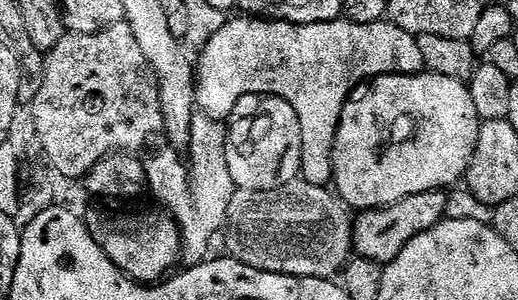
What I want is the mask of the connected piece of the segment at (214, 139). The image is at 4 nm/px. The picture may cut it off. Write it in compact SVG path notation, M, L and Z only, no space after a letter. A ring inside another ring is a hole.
M194 113L187 145L189 166L178 151L164 148L144 159L145 184L148 193L162 202L164 209L181 229L181 258L186 267L197 266L210 257L209 241L225 228L227 208L231 208L234 184L227 169L227 126L222 119Z

